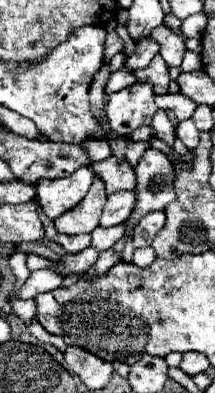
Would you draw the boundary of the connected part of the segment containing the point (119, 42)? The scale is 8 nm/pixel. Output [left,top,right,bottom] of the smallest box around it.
[105,29,123,61]

